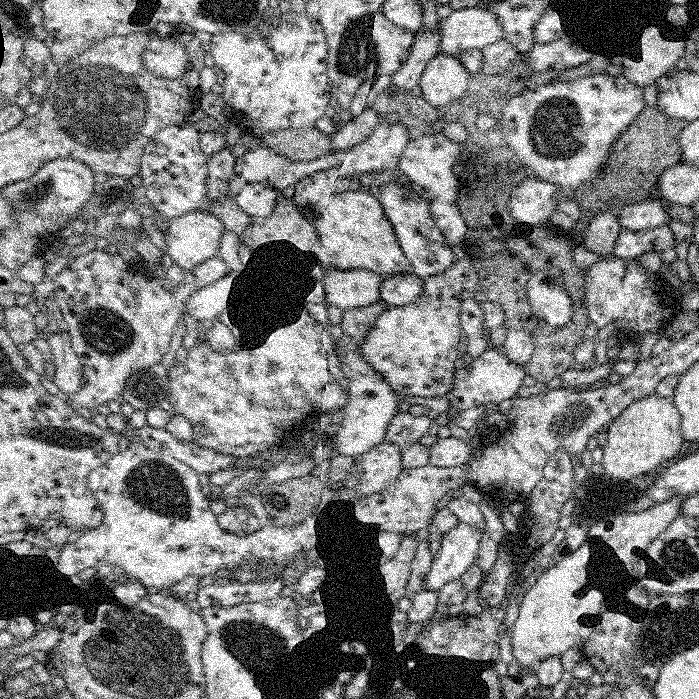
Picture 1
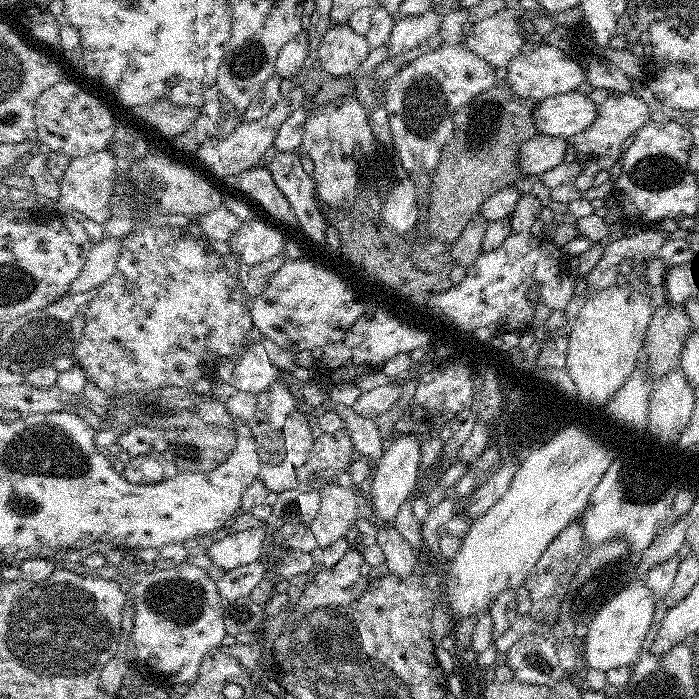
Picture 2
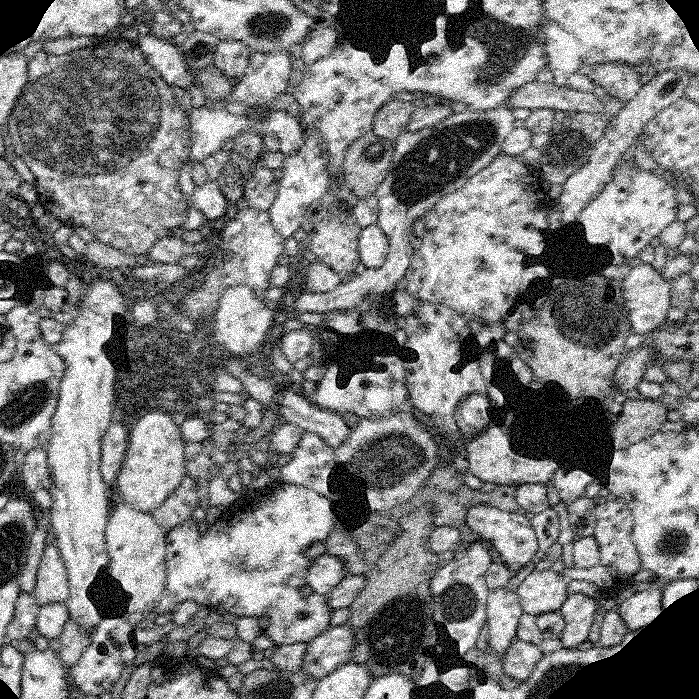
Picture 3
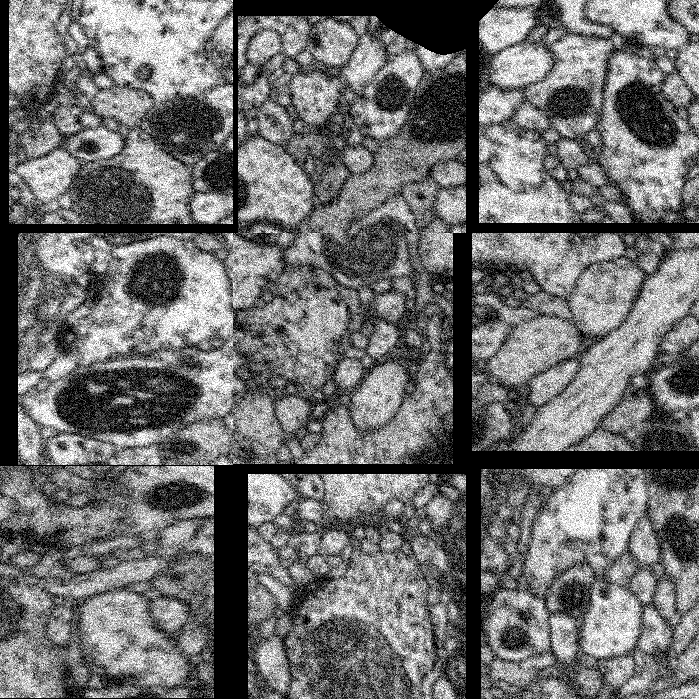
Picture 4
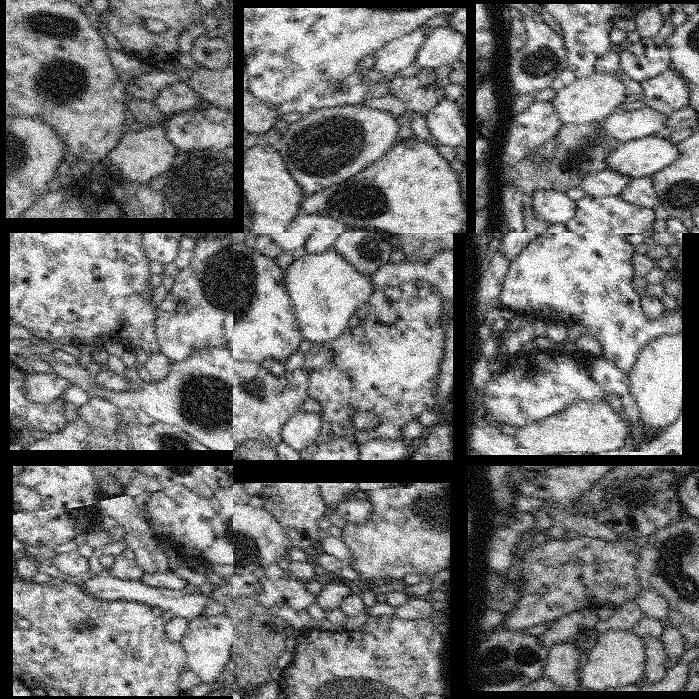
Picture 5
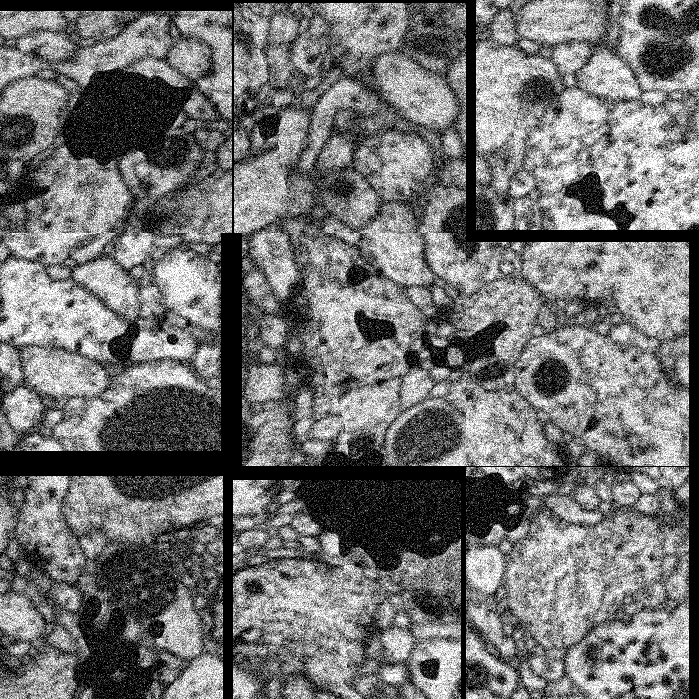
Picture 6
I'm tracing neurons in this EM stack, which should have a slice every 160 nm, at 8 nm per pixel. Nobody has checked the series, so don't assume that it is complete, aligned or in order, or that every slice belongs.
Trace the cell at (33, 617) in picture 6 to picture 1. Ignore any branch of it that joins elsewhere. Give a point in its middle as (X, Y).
(688, 681)

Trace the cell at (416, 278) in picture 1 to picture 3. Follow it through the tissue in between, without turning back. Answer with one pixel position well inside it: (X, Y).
(471, 416)

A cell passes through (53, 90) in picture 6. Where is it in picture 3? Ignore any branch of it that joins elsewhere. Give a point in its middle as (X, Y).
(279, 698)

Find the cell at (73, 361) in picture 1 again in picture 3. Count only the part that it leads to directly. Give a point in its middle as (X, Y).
(621, 80)

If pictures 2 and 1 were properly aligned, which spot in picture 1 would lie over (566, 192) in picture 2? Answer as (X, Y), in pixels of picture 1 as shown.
(688, 231)

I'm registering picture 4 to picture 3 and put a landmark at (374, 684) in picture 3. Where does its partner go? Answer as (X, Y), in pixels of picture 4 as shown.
(511, 45)

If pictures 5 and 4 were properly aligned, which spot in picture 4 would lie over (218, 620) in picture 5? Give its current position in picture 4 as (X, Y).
(113, 602)

